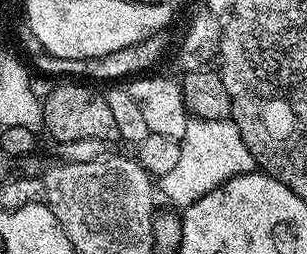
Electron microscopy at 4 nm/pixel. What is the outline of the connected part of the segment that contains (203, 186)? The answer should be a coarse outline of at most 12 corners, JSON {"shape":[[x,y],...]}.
{"shape":[[189,119],[158,188],[191,209],[257,167],[232,119]]}

